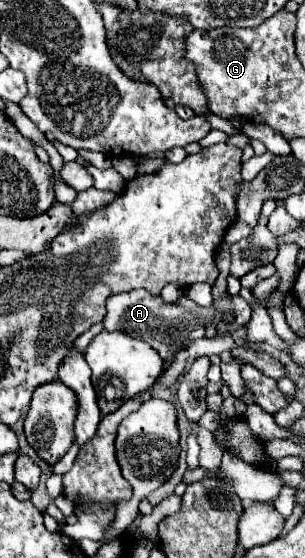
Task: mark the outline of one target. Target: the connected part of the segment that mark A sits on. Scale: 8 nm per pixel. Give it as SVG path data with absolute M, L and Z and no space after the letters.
M142 288L110 296L106 308L108 314L102 322L106 330L122 330L128 336L136 336L138 340L148 342L164 360L188 348L196 338L204 338L206 332L206 322L202 318L194 316L180 304L166 304L160 296L152 296Z

